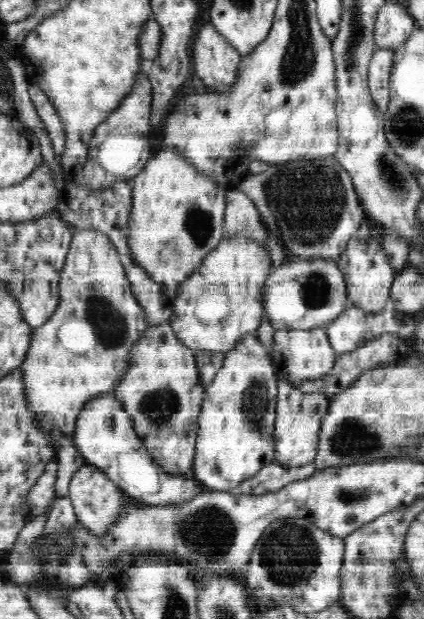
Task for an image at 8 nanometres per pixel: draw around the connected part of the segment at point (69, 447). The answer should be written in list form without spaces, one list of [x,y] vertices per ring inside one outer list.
[[[62,435],[57,439],[57,478],[55,492],[57,498],[69,496],[70,480],[76,471],[85,465],[83,455],[75,447],[71,436]]]

